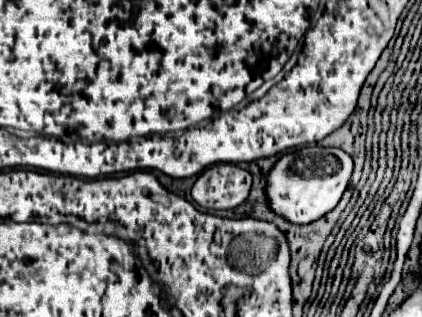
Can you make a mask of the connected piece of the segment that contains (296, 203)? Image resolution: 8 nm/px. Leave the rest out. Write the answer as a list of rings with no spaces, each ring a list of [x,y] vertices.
[[[307,145],[297,151],[289,151],[271,167],[267,175],[267,203],[275,215],[283,217],[293,225],[313,223],[331,209],[335,209],[343,191],[349,185],[351,171],[353,159],[343,149]]]

